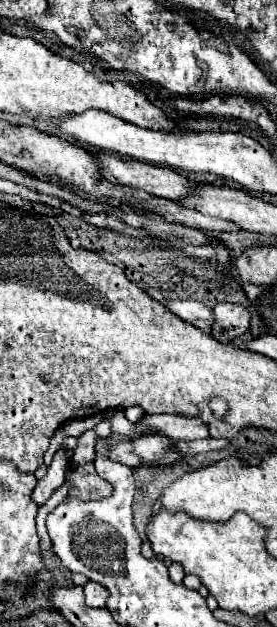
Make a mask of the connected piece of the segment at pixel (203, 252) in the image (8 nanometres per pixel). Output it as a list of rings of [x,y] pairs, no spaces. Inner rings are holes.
[[[185,246],[183,248],[189,256],[197,256],[197,258],[213,258],[215,252],[211,246]]]

